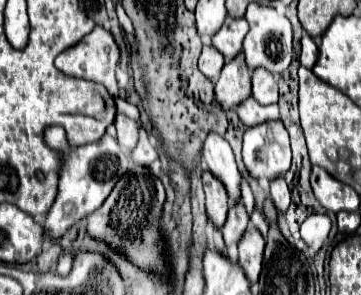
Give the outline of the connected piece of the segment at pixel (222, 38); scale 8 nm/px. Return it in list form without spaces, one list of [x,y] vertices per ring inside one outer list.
[[[229,17],[221,27],[221,31],[213,37],[213,47],[221,51],[221,55],[225,57],[225,63],[237,57],[237,53],[241,53],[243,37],[247,35],[247,31],[249,31],[249,25],[245,19]]]

